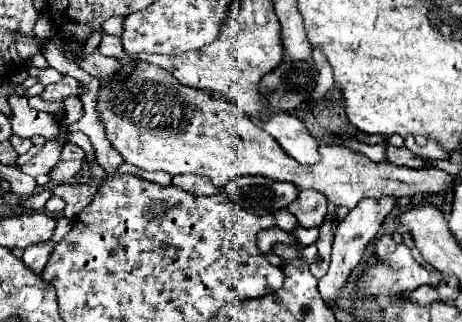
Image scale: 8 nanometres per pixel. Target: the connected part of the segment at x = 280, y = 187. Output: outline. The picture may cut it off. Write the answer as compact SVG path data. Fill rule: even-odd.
M236 178L224 186L222 194L240 208L264 216L286 208L298 194L288 182L272 182L270 178Z

